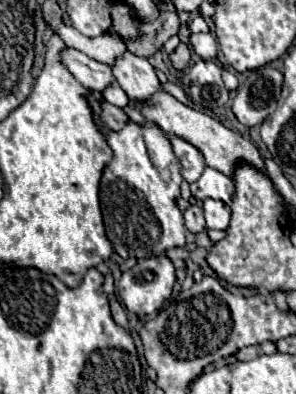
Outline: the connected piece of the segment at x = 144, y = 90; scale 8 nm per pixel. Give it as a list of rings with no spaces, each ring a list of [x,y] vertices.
[[[124,52],[110,66],[116,82],[128,94],[130,102],[150,100],[154,92],[160,90],[160,80],[146,58],[140,58],[132,52]]]

